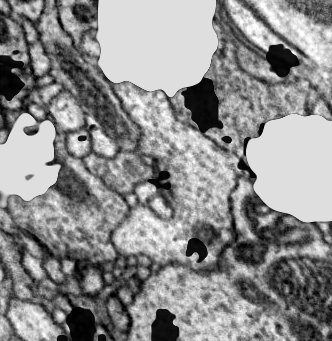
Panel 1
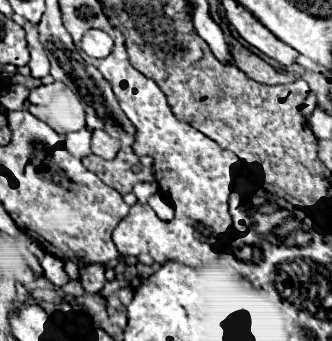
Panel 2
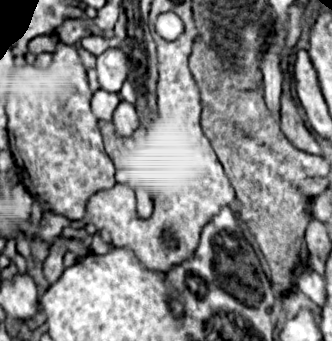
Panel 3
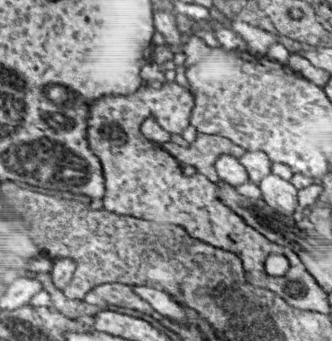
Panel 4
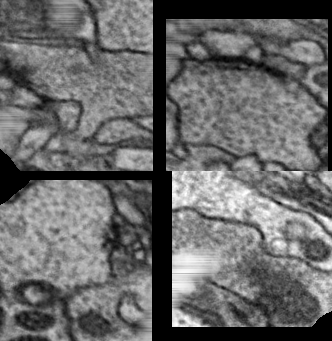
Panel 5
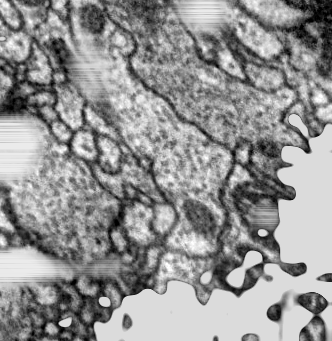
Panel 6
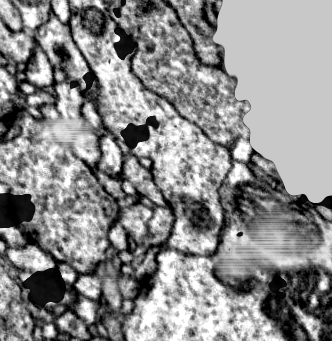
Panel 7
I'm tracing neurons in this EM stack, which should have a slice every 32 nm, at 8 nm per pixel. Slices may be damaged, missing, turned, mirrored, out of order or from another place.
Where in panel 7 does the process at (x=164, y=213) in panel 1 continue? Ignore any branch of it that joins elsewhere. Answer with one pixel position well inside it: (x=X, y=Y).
(x=161, y=225)

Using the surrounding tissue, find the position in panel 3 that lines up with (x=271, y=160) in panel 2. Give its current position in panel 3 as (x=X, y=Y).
(x=262, y=213)

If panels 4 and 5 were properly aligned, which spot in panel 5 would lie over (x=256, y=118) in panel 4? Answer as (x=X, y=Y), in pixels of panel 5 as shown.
(x=242, y=123)

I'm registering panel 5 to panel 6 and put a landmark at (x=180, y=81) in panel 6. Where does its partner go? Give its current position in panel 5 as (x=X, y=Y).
(x=205, y=240)

